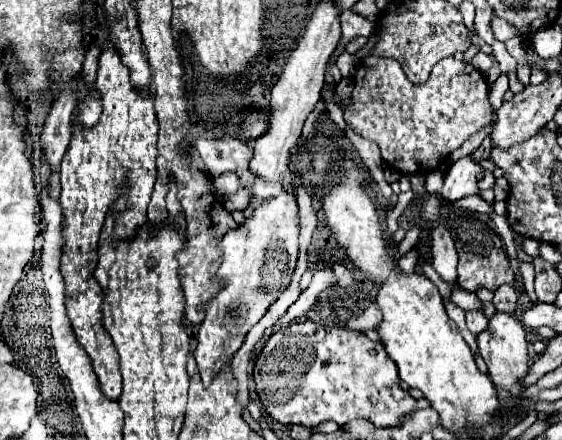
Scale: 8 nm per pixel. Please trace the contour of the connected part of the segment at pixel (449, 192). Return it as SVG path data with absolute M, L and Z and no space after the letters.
M470 156L454 162L444 178L442 200L454 202L468 194L476 194L478 192L478 174L482 174L482 168Z

